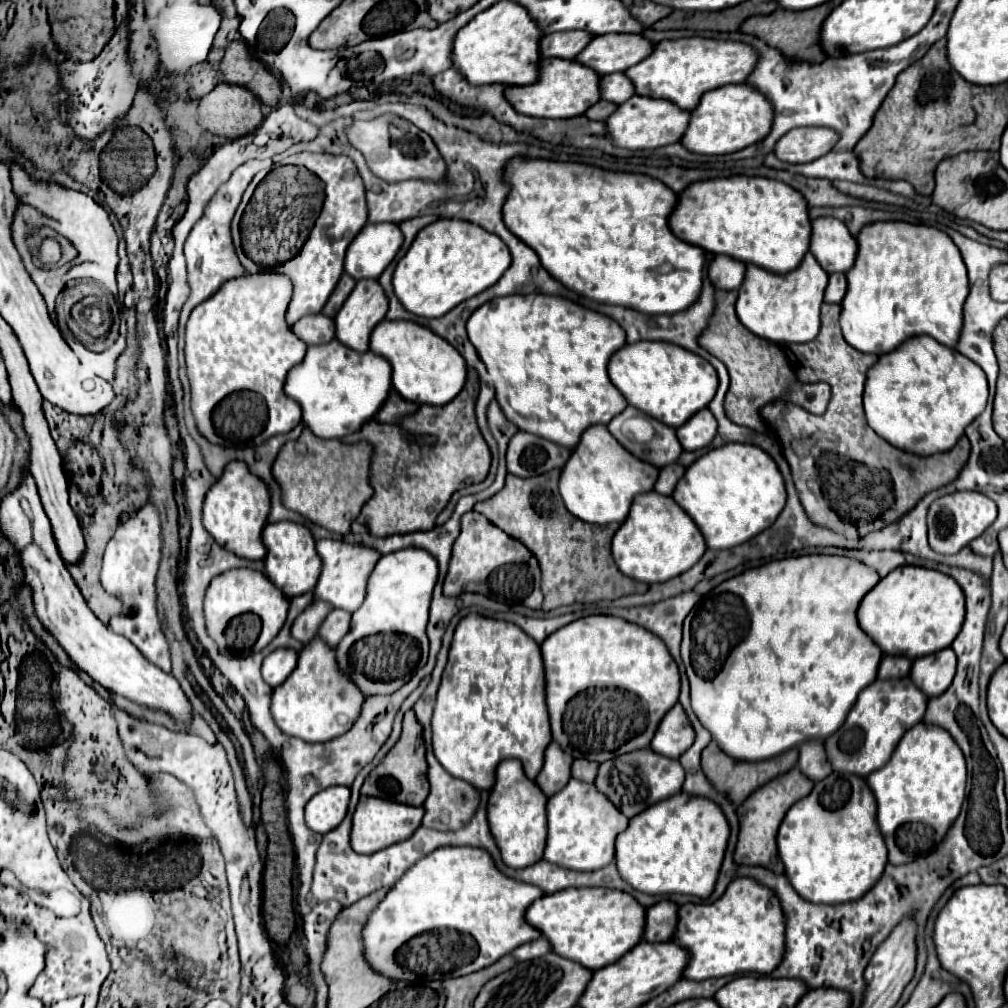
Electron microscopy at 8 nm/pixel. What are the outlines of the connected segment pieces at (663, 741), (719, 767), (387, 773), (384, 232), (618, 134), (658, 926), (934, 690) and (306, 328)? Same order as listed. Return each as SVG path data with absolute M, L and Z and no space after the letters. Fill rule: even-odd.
M677 703L661 721L653 741L651 749L655 753L661 753L663 757L673 757L679 759L689 745L695 741L695 731L683 711L683 707Z
M711 741L707 745L707 749L701 753L701 769L705 773L705 777L709 779L709 783L719 791L719 793L725 793L729 795L731 803L735 807L739 807L753 791L757 791L761 785L773 781L773 777L779 777L781 773L787 773L789 769L793 769L797 765L797 749L791 749L791 751L785 751L777 757L771 757L771 759L765 759L765 761L759 761L759 763L743 763L743 761L735 761L731 757L727 757L715 741Z
M407 711L403 717L403 733L401 733L399 741L383 757L383 761L369 773L369 777L365 779L365 783L361 787L361 793L369 795L369 797L381 797L387 801L397 801L397 803L421 807L423 801L427 799L427 793L429 793L429 783L427 783L425 771L427 771L427 761L425 761L421 725L419 725L415 713Z
M367 223L347 249L345 271L355 279L377 279L395 259L403 233L393 223Z
M633 95L629 101L621 103L605 123L607 123L607 133L613 139L615 147L639 151L639 149L657 149L663 145L677 143L689 125L689 117L691 117L689 111L677 109L671 101Z
M661 901L647 909L643 941L663 943L669 941L677 925L677 905L671 901Z
M951 647L937 651L933 655L925 655L913 661L911 679L927 697L937 697L945 693L955 677L957 657Z
M323 313L305 315L301 317L301 321L297 321L291 327L291 331L307 345L321 345L321 343L329 343L335 337L335 323Z

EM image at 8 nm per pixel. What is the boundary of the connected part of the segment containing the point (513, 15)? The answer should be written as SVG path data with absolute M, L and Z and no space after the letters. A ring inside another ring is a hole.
M499 1L475 15L453 39L453 67L469 85L529 85L537 81L541 31L515 1Z

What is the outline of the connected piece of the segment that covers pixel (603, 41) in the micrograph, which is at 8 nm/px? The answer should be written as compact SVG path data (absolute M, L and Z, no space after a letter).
M599 35L589 41L587 49L579 53L575 61L603 77L633 67L643 61L651 49L653 45L641 35Z

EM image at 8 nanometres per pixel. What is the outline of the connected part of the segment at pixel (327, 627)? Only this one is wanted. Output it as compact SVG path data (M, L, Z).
M333 609L325 617L325 621L321 623L317 637L323 639L329 647L335 647L343 639L343 635L349 631L349 619L351 619L351 613L341 611L341 609Z

